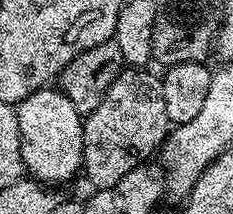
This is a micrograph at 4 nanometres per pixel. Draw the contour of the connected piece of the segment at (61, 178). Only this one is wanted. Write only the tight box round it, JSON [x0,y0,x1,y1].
[17,85,84,185]

